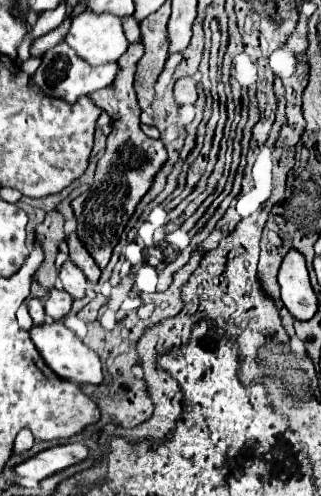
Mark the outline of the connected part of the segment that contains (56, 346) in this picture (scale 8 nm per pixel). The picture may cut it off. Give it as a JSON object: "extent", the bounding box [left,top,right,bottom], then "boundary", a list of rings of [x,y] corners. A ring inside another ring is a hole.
{"extent":[30,322,104,384],"boundary":[[[44,322],[40,326],[32,326],[30,328],[30,336],[32,342],[36,344],[40,356],[44,358],[44,362],[62,378],[70,378],[76,384],[100,384],[104,380],[102,376],[102,364],[100,358],[88,348],[84,346],[84,342],[72,332],[68,330],[62,322]]]}

